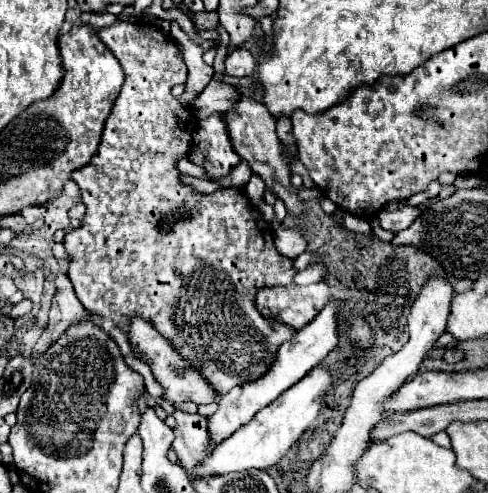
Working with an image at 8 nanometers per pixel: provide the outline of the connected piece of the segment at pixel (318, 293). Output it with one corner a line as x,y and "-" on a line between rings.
326,280
308,286
274,286
264,288
256,296
256,304
264,316
280,318
280,322
288,322
300,330
306,326
330,300
332,286

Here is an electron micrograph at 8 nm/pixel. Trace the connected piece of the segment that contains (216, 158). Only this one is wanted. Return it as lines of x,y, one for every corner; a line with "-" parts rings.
220,112
198,122
196,134
192,140
208,160
208,166
204,168
210,178
226,176
242,160
236,154
236,150
232,150
232,140
228,134
226,118

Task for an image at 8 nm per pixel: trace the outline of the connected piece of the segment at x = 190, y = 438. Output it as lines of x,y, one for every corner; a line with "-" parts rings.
176,410
174,412
176,418
176,426
174,426
174,442
172,442
172,450
176,452
180,466
192,476
198,464
202,464
208,456
212,456
212,452
216,450
216,442
210,436
208,430
208,418
190,412
182,412

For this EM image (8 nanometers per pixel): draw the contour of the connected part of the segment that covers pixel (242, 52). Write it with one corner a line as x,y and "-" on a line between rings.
238,48
226,56
226,74
230,76
252,76
256,72
256,58
250,50

